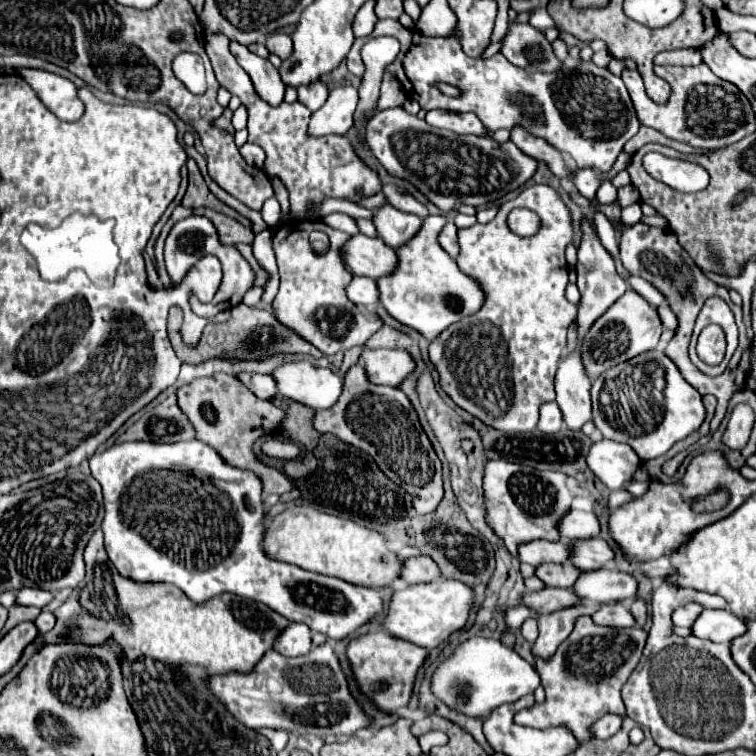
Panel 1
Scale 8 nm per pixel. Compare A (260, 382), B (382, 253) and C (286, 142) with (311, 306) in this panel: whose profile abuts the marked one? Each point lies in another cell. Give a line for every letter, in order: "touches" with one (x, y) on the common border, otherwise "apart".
A: apart
B: touches (343, 260)
C: touches (304, 218)

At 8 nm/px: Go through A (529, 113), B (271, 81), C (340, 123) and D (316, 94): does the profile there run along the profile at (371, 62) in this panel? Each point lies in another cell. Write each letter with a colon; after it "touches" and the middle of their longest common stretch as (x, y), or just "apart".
A: touches (390, 36)
B: apart
C: touches (358, 102)
D: apart

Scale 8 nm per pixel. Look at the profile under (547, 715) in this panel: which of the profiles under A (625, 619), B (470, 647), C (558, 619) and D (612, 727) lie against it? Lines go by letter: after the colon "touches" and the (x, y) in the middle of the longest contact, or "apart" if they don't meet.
A: touches (608, 625)
B: touches (538, 674)
C: touches (564, 639)
D: touches (602, 717)

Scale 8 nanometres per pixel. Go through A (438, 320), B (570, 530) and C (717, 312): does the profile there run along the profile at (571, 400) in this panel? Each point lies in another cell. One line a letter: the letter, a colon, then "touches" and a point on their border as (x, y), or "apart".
A: apart
B: apart
C: apart

